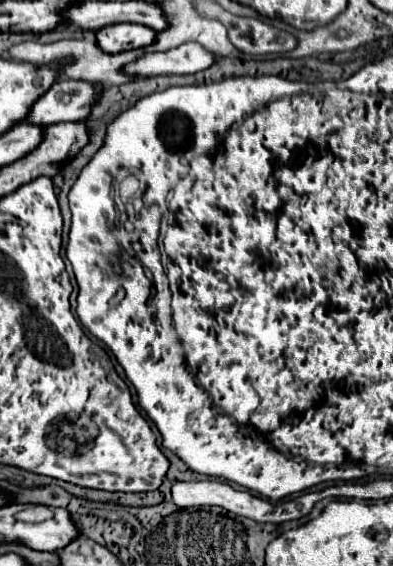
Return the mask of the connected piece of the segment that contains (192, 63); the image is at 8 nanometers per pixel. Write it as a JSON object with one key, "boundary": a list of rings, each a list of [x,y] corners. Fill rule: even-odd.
{"boundary":[[[184,43],[172,51],[142,53],[138,59],[122,67],[130,77],[152,77],[152,75],[188,75],[208,69],[214,63],[214,55],[198,43]]]}

